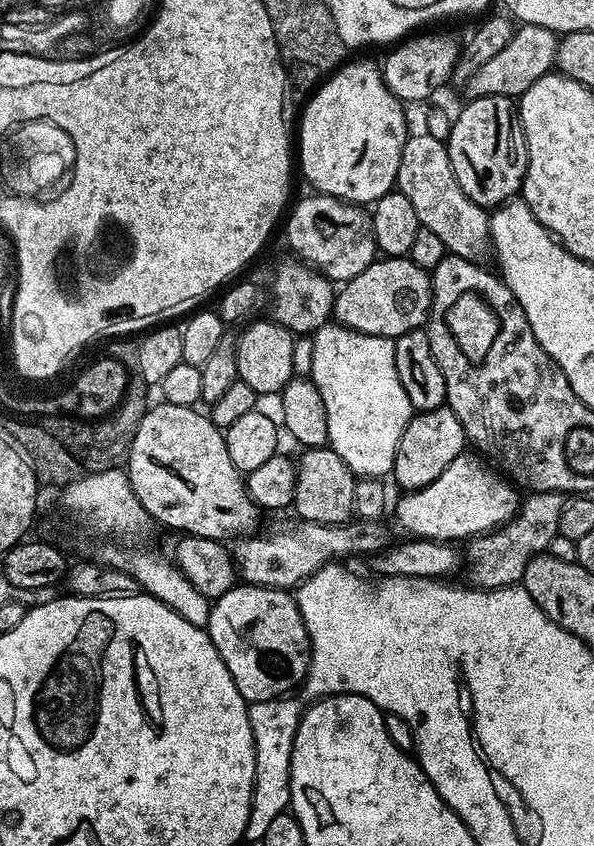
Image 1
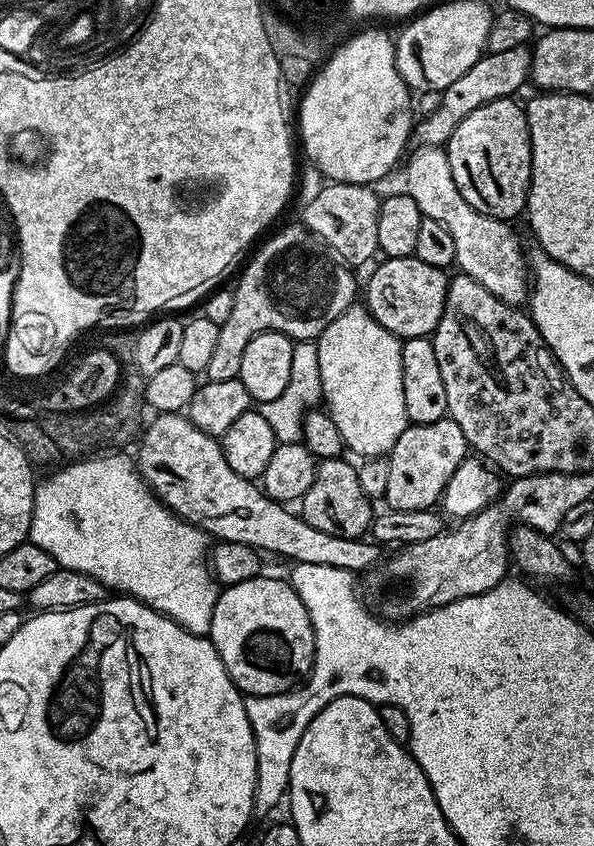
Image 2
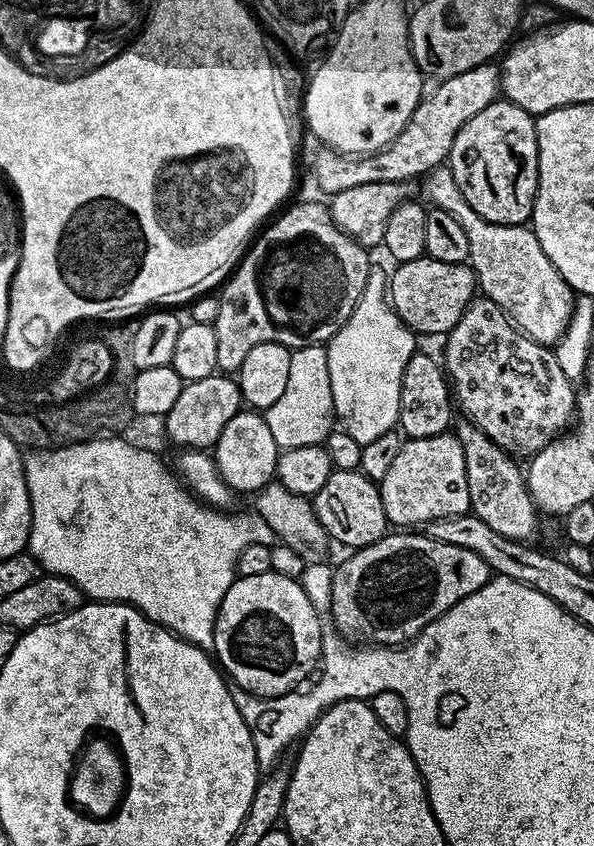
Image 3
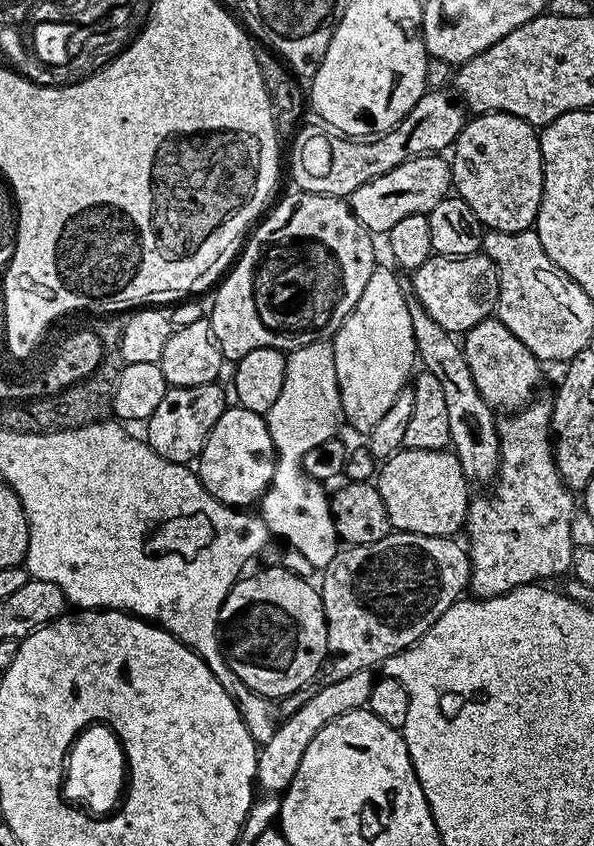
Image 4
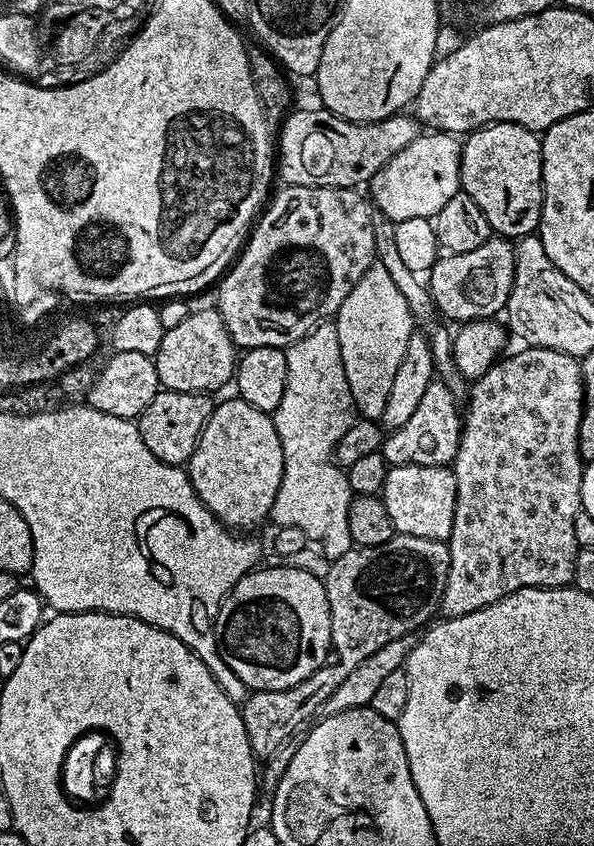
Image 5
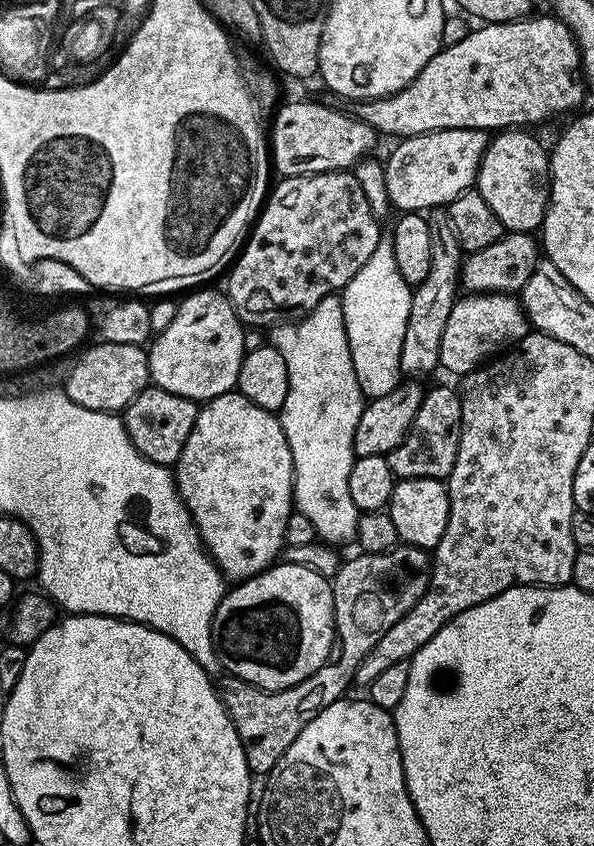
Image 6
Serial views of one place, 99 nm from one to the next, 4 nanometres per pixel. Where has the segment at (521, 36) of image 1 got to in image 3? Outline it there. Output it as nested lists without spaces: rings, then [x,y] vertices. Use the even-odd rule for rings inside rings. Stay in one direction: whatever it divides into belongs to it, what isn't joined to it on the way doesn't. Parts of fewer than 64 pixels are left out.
[[[492,62],[480,64],[474,70],[466,70],[466,74],[454,74],[449,80],[441,80],[435,86],[437,88],[429,96],[427,93],[421,99],[398,138],[394,138],[388,147],[381,148],[379,152],[345,156],[327,146],[321,147],[312,164],[317,186],[327,194],[335,194],[354,186],[366,186],[366,182],[412,182],[415,176],[427,177],[428,173],[447,161],[454,138],[458,138],[458,130],[462,130],[462,126],[466,126],[474,114],[482,114],[482,110],[486,110],[486,106],[493,104],[501,95],[500,69]]]

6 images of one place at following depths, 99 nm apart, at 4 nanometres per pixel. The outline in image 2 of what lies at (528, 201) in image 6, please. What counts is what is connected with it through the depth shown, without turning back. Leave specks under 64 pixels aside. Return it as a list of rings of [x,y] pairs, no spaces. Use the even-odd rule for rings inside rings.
[[[509,98],[478,106],[474,114],[458,122],[458,130],[454,130],[446,145],[450,174],[462,198],[466,198],[466,202],[470,202],[474,210],[505,222],[515,221],[515,216],[525,211],[528,190],[532,183],[532,143],[528,137],[528,118],[525,109],[521,105],[519,108],[516,102]]]

